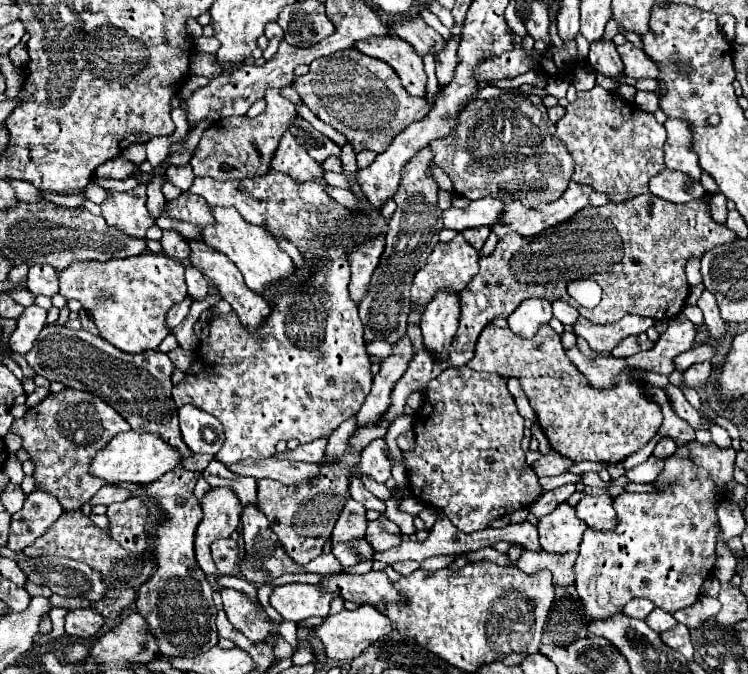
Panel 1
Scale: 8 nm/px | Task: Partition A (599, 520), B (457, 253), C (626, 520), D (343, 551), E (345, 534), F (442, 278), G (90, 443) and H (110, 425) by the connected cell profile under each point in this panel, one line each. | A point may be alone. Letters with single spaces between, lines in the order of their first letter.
A
B F
C
D
E
G H

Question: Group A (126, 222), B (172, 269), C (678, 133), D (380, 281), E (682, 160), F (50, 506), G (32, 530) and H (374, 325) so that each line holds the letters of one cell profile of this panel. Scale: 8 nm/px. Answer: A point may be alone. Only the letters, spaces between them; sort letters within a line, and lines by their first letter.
A
B
C E
D H
F G

